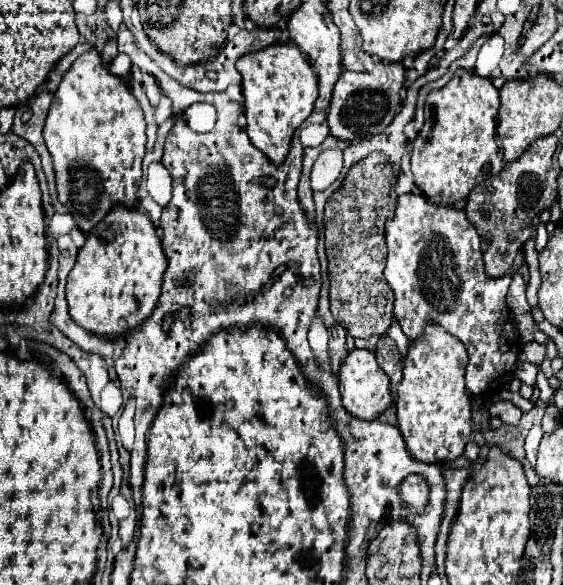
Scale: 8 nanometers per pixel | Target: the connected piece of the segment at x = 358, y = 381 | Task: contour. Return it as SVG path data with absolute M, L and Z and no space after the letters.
M351 350L339 368L339 392L343 398L343 406L349 414L361 420L377 418L391 404L391 388L389 378L377 364L373 350Z

